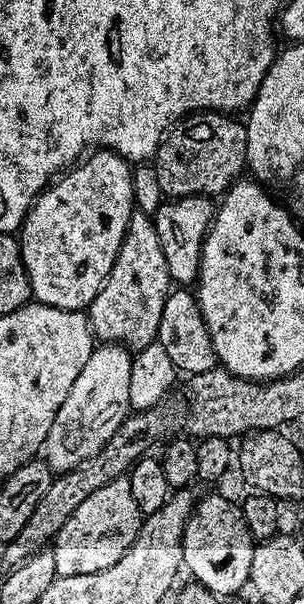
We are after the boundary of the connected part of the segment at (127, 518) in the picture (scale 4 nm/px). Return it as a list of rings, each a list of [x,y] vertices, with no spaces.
[[[128,475],[107,482],[107,486],[99,486],[99,490],[89,495],[75,509],[75,514],[67,518],[67,526],[63,526],[57,539],[52,541],[51,550],[55,554],[58,576],[95,574],[99,570],[107,570],[107,566],[115,566],[115,562],[119,562],[135,542],[142,523],[143,517],[131,494]]]

